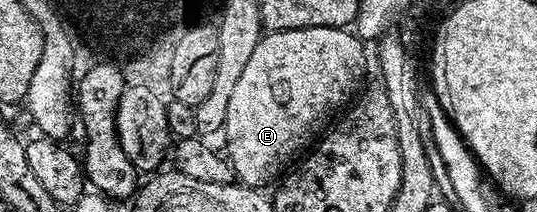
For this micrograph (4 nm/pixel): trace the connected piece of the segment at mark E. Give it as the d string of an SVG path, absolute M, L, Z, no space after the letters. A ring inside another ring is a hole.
M341 27L273 31L260 38L257 49L253 49L253 57L249 57L249 65L245 65L233 88L225 126L225 155L231 160L235 178L240 184L259 189L270 179L278 180L284 174L291 155L297 154L306 145L307 139L314 140L328 126L327 114L330 111L342 112L356 98L357 92L364 86L363 70L367 67L363 47L364 40L358 34Z

